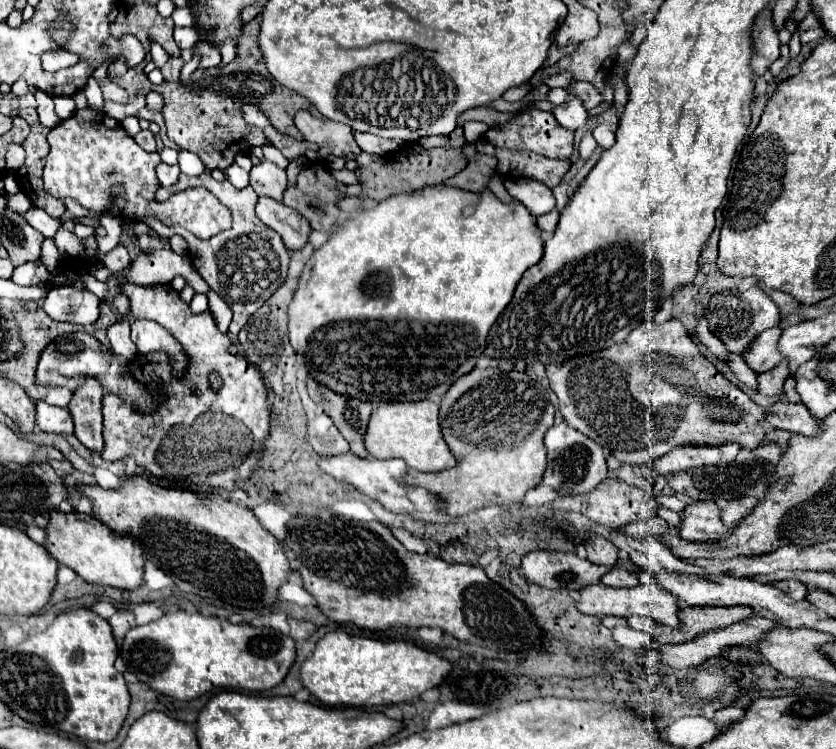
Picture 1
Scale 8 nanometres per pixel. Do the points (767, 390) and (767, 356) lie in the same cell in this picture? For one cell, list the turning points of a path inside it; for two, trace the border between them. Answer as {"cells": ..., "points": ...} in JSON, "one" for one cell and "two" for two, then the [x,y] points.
{"cells":"two","points":[[757,375],[762,372],[767,372],[768,370],[771,370],[772,368],[778,366],[778,364],[784,362]]}

